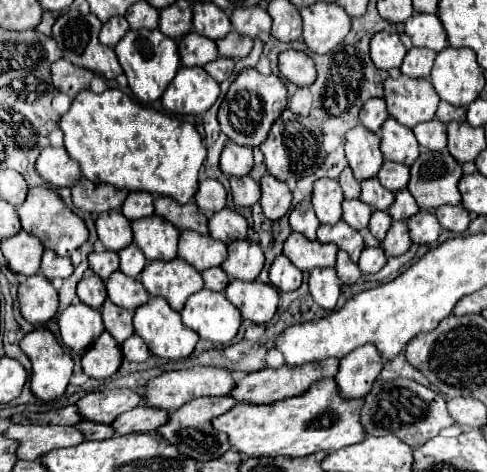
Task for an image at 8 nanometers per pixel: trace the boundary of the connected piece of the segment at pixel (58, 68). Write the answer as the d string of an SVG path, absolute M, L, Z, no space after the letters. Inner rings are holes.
M58 59L56 63L52 63L54 87L62 93L68 93L70 97L76 97L82 89L86 89L92 77L94 77L92 71L84 71L82 67L76 67L66 59Z

